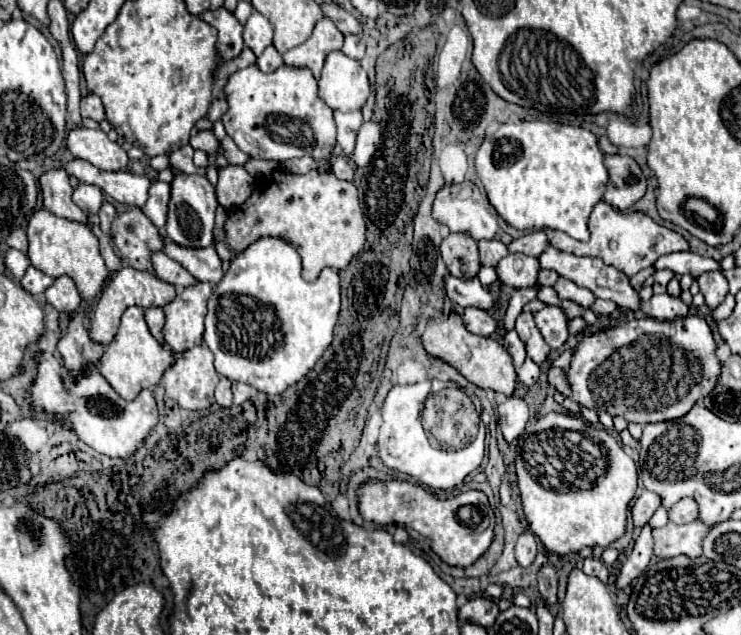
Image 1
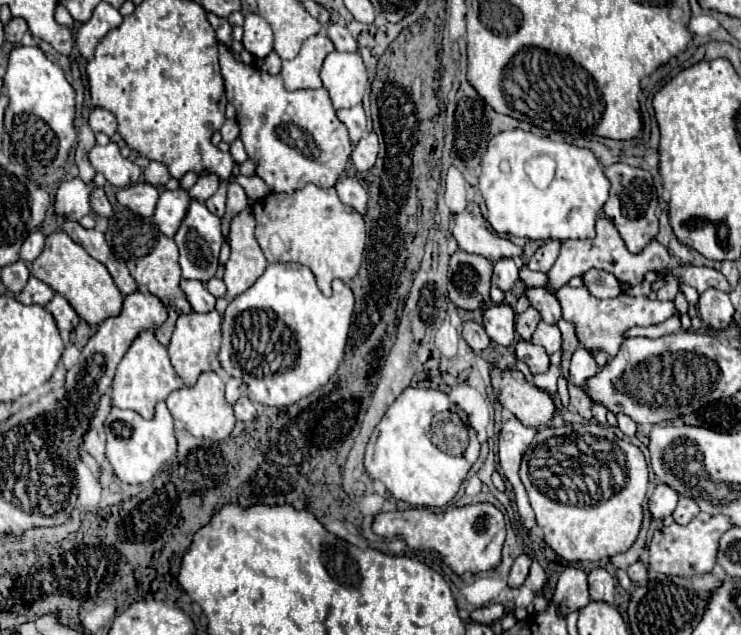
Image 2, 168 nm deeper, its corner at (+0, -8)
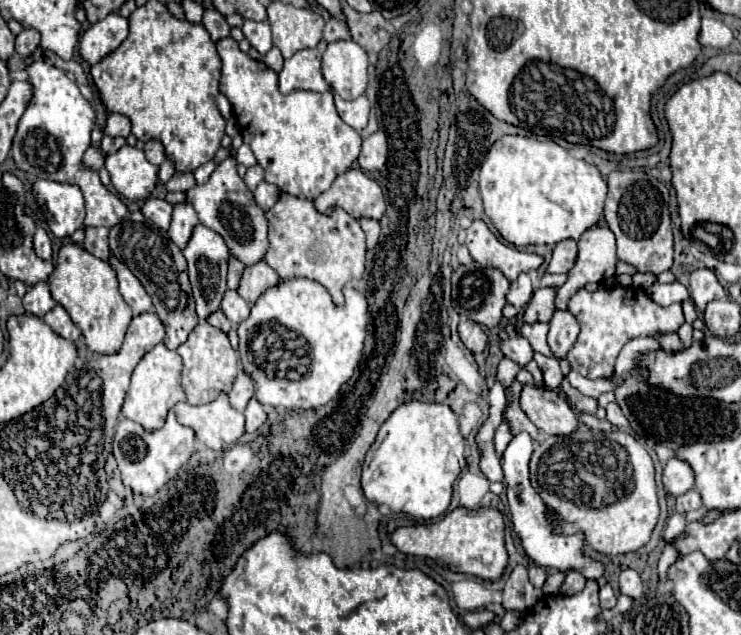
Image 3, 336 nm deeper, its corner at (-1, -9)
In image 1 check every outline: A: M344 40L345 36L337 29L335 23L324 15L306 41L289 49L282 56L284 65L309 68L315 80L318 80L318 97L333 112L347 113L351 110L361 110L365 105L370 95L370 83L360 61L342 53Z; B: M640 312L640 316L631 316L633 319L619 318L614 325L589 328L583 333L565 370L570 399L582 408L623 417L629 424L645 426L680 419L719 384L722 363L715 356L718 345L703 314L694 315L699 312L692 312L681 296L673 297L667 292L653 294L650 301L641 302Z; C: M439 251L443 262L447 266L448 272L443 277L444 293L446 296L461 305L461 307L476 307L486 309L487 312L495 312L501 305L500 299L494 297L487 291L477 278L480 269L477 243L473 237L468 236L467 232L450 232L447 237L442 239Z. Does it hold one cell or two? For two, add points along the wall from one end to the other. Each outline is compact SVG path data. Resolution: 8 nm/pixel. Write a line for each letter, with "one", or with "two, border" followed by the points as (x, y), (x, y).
A: two, border (341, 51), (333, 50), (324, 59), (320, 77), (317, 79)
B: two, border (691, 312), (685, 316), (665, 320), (641, 315)
C: two, border (448, 272), (454, 276), (476, 276)

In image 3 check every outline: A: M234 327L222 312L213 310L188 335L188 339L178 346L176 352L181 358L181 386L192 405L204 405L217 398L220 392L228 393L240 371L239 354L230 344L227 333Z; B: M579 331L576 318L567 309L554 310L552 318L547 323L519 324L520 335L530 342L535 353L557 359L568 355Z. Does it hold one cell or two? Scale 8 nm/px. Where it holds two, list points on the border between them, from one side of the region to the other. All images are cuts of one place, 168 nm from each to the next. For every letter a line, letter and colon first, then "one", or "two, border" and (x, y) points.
A: two, border (204, 320), (215, 327), (219, 327), (226, 333)
B: two, border (547, 323), (546, 341), (554, 356)

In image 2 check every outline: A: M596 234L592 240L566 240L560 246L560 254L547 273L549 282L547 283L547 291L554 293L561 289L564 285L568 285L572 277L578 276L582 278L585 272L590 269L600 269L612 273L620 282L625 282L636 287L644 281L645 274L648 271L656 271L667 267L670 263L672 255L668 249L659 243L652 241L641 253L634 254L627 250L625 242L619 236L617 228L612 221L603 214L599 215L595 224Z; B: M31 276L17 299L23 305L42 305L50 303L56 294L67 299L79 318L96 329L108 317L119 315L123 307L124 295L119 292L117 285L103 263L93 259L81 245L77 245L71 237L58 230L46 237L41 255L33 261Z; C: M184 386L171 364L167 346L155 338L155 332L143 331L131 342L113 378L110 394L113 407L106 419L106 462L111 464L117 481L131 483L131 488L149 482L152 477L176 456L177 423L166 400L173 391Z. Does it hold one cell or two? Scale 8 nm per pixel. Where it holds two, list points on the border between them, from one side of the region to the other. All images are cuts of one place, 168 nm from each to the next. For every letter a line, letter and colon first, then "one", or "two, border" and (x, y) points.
A: one
B: two, border (31, 275), (42, 280), (55, 294)
C: two, border (165, 402), (161, 400), (155, 406), (154, 414), (147, 419), (135, 410), (114, 406)

